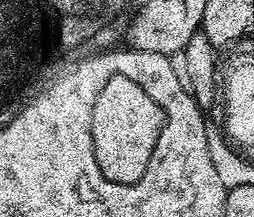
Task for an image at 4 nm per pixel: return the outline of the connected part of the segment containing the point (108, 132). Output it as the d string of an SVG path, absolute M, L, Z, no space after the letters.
M116 74L112 77L103 86L102 92L95 95L93 102L90 106L91 138L94 140L95 159L102 174L112 183L136 183L151 165L153 152L159 147L161 129L166 121L165 111L129 74Z

